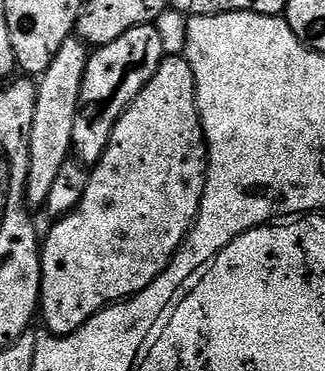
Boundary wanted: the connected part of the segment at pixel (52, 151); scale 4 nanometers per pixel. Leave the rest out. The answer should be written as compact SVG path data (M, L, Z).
M70 38L63 42L63 46L59 46L59 54L55 54L51 66L47 66L47 70L39 78L35 118L31 122L29 135L29 165L25 187L25 202L30 209L40 209L47 202L47 194L51 194L59 170L63 170L63 166L71 158L75 114L90 55L90 45L80 38Z

